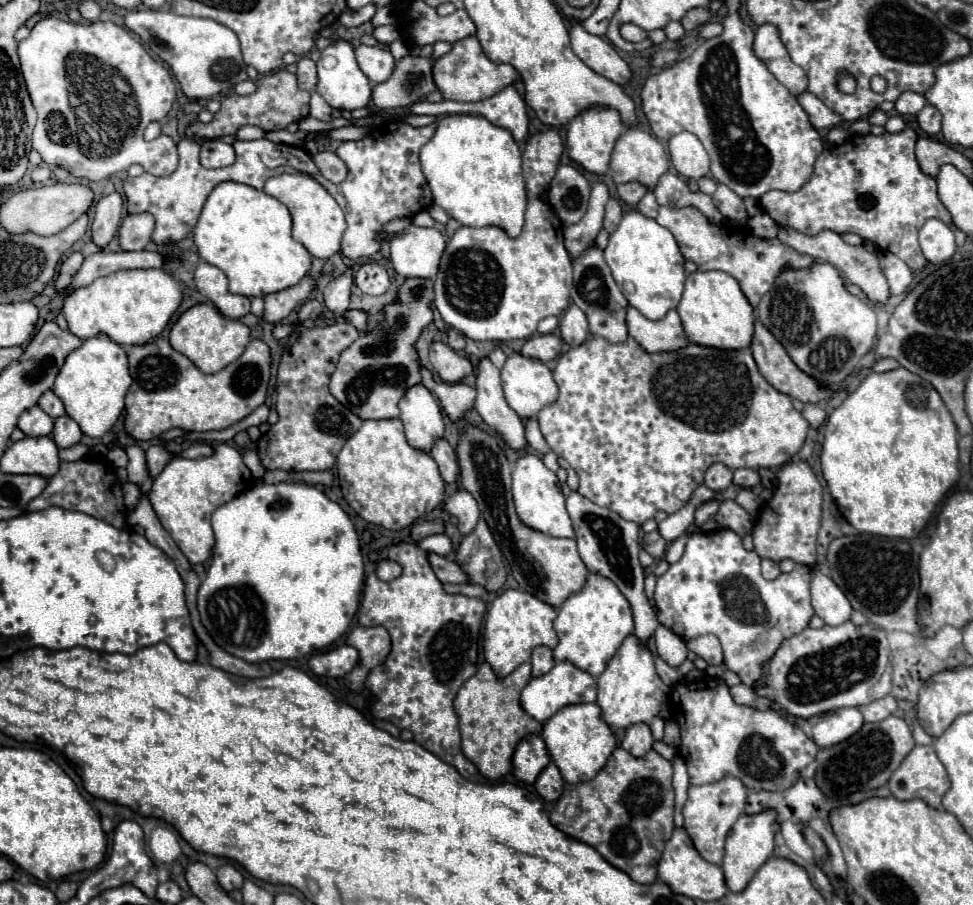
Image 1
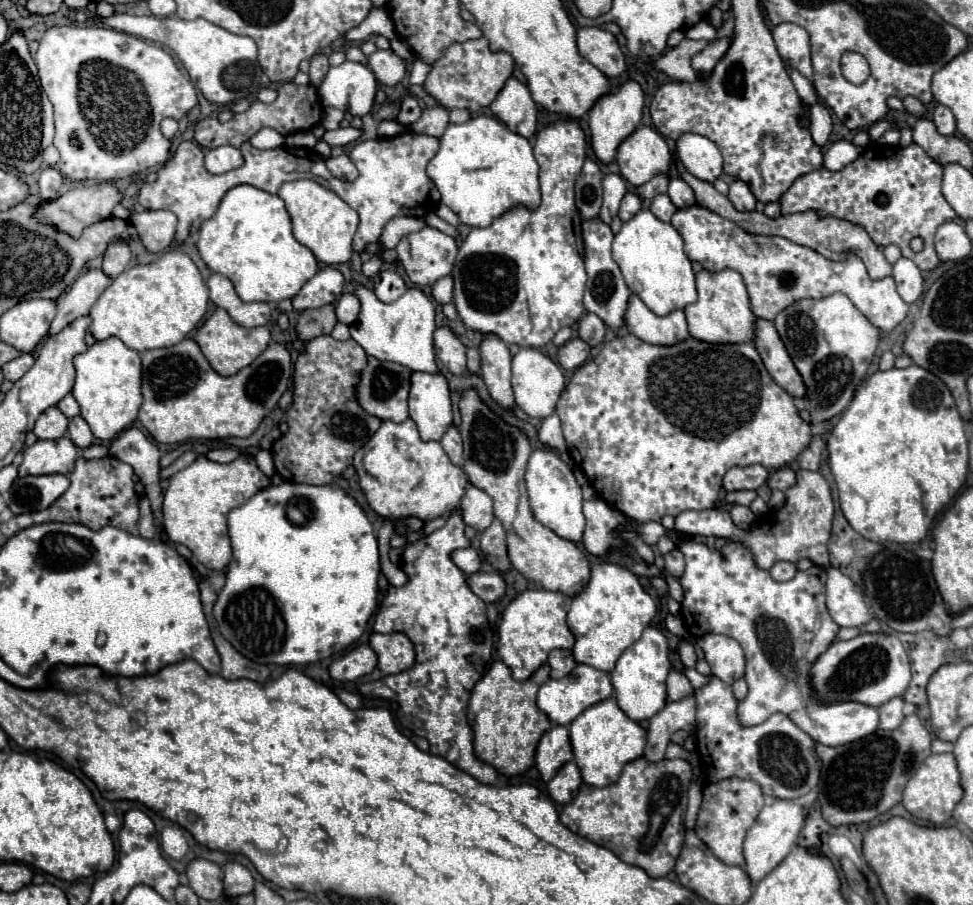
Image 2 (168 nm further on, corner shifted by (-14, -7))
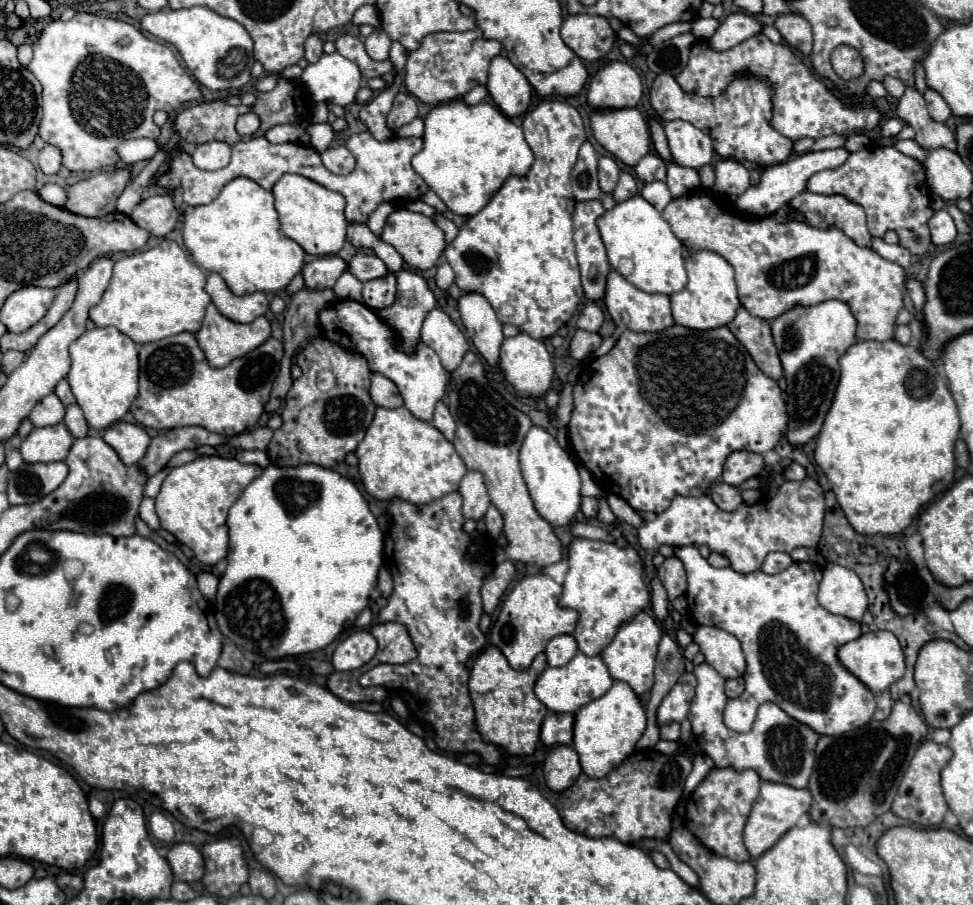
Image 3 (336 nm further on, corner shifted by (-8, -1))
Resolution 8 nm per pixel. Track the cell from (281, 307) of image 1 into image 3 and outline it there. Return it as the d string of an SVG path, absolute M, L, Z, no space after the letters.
M338 255L328 257L316 257L312 263L304 265L302 277L304 277L304 289L310 291L322 291L334 287L336 279L346 271L346 261L342 261Z

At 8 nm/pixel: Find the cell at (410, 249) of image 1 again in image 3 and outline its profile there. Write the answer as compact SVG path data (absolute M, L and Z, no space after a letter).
M396 209L388 217L388 223L386 223L380 239L390 243L402 255L404 263L414 271L428 271L432 267L436 267L442 253L444 253L444 249L446 249L444 233L434 225L434 221L430 217L426 217L426 215L412 213L408 209Z

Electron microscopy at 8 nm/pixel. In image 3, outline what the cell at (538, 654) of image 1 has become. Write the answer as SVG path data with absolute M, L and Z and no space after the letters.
M560 635L546 645L544 653L548 657L548 667L562 667L578 653L578 647L572 635Z

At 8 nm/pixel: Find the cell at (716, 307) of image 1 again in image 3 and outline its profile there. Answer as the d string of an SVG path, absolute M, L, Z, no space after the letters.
M704 249L704 251L692 253L686 259L686 271L688 271L688 285L682 291L670 295L674 321L678 325L684 325L696 331L706 331L706 329L728 325L736 317L736 311L740 307L732 265L718 253Z

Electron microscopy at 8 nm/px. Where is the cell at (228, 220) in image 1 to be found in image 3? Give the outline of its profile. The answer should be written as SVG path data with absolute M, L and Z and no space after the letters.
M248 177L232 179L212 203L186 211L182 235L192 259L224 277L236 295L282 291L304 267L304 249L280 231L274 195Z

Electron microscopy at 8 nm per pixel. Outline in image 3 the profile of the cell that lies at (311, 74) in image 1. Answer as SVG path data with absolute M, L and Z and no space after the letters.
M310 35L310 37L306 39L304 49L306 49L304 59L306 59L308 63L316 63L316 61L322 57L322 41L320 41L320 37L318 37L318 35Z

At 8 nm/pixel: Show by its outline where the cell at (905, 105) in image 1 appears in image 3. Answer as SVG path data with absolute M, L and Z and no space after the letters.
M886 77L886 79L884 79L884 87L886 87L886 91L888 91L892 97L896 97L896 99L900 99L900 97L904 95L904 91L906 91L904 83L902 83L900 79L894 79L894 77Z

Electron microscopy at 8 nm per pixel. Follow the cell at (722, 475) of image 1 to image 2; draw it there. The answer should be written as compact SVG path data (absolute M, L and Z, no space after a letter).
M748 465L748 467L732 467L724 475L724 489L726 491L740 491L740 489L758 489L768 479L768 469L762 465Z

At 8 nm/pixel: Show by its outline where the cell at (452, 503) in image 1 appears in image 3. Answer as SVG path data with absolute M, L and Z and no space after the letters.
M468 471L460 483L460 495L464 499L462 505L462 515L466 519L474 519L480 521L486 513L486 509L490 507L490 499L486 493L486 485L484 479L478 471Z

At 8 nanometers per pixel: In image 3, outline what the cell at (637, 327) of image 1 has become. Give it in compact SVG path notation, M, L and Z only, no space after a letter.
M610 271L608 275L608 289L606 289L606 307L610 317L616 323L616 331L622 333L624 329L636 331L636 333L648 333L648 331L660 331L674 325L672 309L670 309L670 297L668 295L650 295L640 289L636 289L632 283L628 283L620 273Z

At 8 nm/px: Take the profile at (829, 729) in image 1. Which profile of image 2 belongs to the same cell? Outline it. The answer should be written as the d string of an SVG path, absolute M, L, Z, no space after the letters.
M682 541L678 543L678 549L682 551L686 559L686 571L680 579L684 589L684 601L682 601L682 619L686 623L686 629L690 635L706 635L706 633L722 633L732 639L736 639L744 653L746 653L746 683L748 683L748 695L738 703L738 721L742 727L752 727L762 721L766 721L772 713L780 711L788 715L802 731L806 731L816 743L838 747L846 743L854 743L878 727L878 711L870 705L854 703L854 701L842 701L842 703L818 703L814 697L814 689L810 685L810 667L822 655L830 643L834 643L838 633L838 623L830 617L826 609L826 569L822 567L810 567L806 571L798 571L790 581L778 583L770 577L768 571L762 571L754 565L752 553L738 545L728 543L722 551L710 551L704 543L696 541Z

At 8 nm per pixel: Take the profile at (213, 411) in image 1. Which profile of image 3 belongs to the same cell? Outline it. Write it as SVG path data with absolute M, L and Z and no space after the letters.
M178 333L140 347L140 395L132 403L134 419L152 429L174 429L198 425L212 433L234 437L254 427L270 397L272 383L280 371L284 347L270 337L258 349L234 359L222 369L208 365L192 333Z

